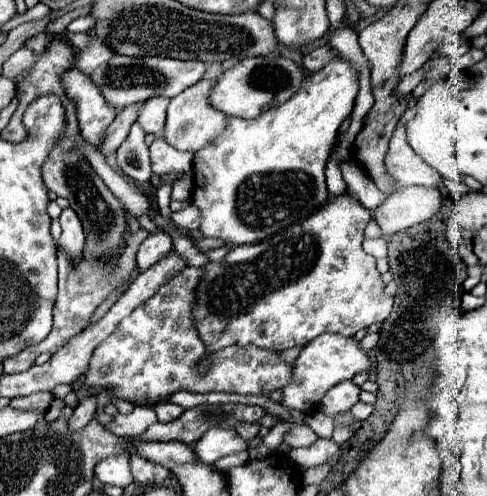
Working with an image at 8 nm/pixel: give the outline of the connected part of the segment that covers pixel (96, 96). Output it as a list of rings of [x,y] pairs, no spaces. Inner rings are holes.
[[[69,69],[61,75],[61,81],[67,95],[77,105],[77,119],[83,139],[87,139],[89,145],[99,149],[103,143],[105,129],[113,123],[117,111],[107,105],[107,101],[103,101],[101,91],[79,69]]]

